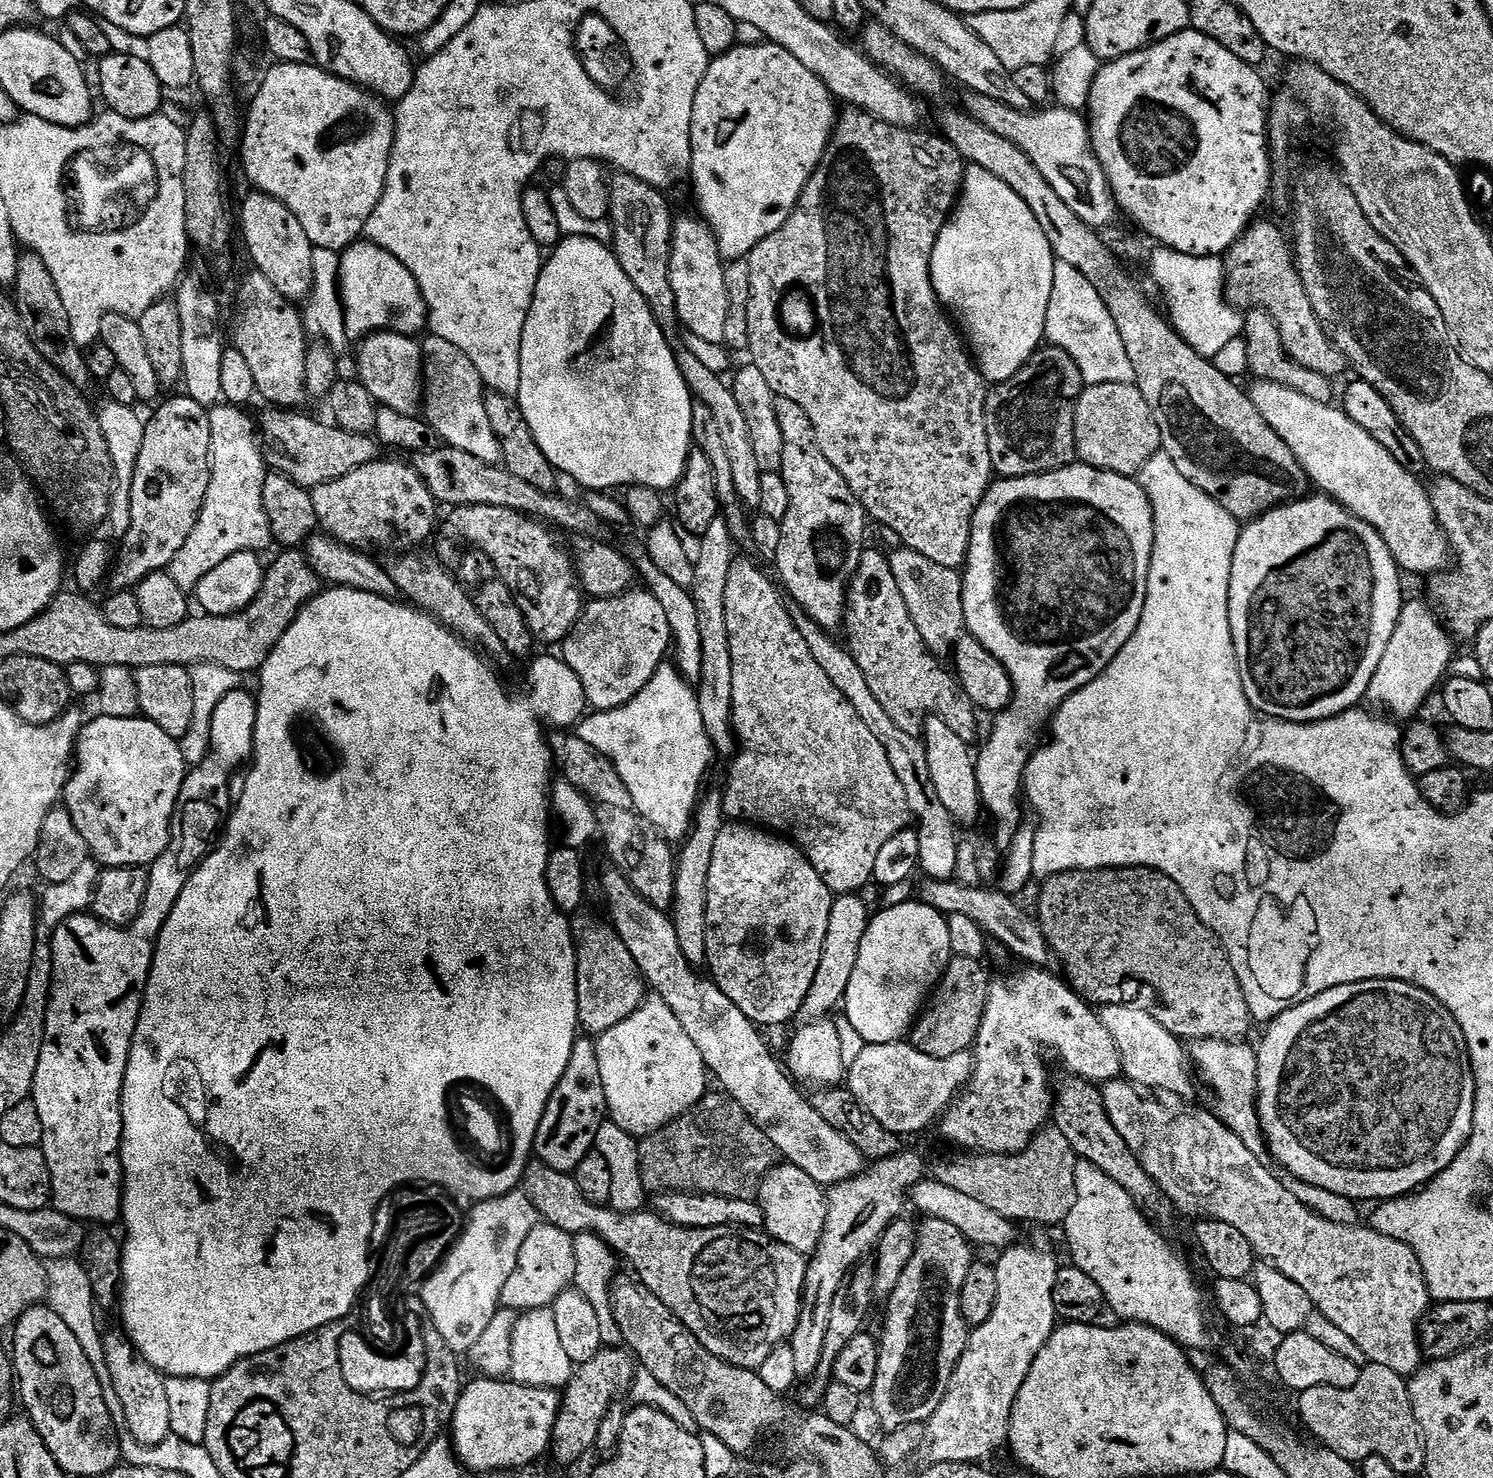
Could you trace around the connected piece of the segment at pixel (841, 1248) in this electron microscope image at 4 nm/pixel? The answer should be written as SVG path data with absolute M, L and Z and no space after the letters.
M901 1150L896 1155L877 1160L859 1176L850 1178L846 1182L838 1182L827 1189L828 1205L826 1206L826 1226L822 1230L822 1238L818 1242L815 1252L808 1260L808 1269L800 1298L800 1317L794 1326L794 1334L790 1347L794 1350L794 1370L797 1377L811 1378L816 1375L816 1367L822 1362L822 1350L826 1346L826 1329L830 1322L830 1309L834 1303L834 1294L838 1286L842 1286L842 1278L861 1260L865 1259L880 1243L882 1234L901 1215L900 1199L905 1199L906 1193L912 1185L920 1183L924 1164L916 1152Z

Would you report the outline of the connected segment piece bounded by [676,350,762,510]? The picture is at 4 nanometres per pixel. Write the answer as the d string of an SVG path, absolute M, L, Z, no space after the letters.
M683 350L677 351L676 362L693 397L699 403L706 405L710 409L710 414L714 414L714 422L718 425L721 441L724 443L725 453L730 461L730 475L734 478L737 500L744 505L745 509L759 509L762 502L762 472L758 466L758 460L754 458L754 450L751 448L746 418L743 417L737 400L732 397L731 387L725 383L721 376L710 371L703 362L698 362L698 358L694 358L694 354Z

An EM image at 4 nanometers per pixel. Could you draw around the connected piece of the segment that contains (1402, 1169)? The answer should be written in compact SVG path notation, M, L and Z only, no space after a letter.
M1367 980L1357 984L1347 984L1346 986L1334 986L1334 990L1326 990L1306 1002L1302 1002L1296 1008L1286 1010L1277 1020L1271 1021L1267 1025L1268 1033L1264 1036L1264 1041L1258 1044L1256 1061L1258 1062L1258 1088L1256 1090L1256 1109L1260 1112L1260 1129L1264 1132L1264 1138L1268 1146L1271 1159L1276 1159L1282 1167L1288 1171L1287 1175L1294 1180L1301 1180L1310 1186L1316 1186L1322 1190L1328 1190L1330 1194L1336 1194L1342 1198L1350 1198L1357 1202L1363 1200L1395 1200L1397 1196L1406 1196L1415 1193L1425 1187L1429 1180L1435 1178L1439 1172L1446 1170L1454 1162L1454 1158L1464 1149L1464 1143L1470 1138L1472 1133L1472 1122L1474 1120L1474 1102L1476 1101L1476 1083L1471 1071L1466 1070L1466 1049L1460 1034L1460 1027L1452 1021L1452 1015L1439 1004L1433 996L1426 990L1416 988L1412 984L1407 984L1401 980Z

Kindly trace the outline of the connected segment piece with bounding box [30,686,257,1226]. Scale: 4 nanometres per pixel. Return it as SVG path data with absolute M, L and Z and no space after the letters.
M237 686L234 690L230 690L230 694L226 694L226 698L222 698L222 702L218 702L218 706L214 706L214 718L210 718L210 746L208 747L208 757L204 759L204 761L198 765L195 765L185 775L184 781L182 782L182 790L178 794L178 802L176 803L176 812L172 815L172 833L170 834L170 842L166 846L166 850L159 858L156 859L152 863L152 865L148 868L148 889L146 890L146 898L142 902L142 910L138 914L138 918L134 918L134 922L126 928L113 928L110 924L104 924L102 921L97 920L95 916L91 914L79 914L75 916L70 916L66 918L65 921L62 921L60 925L58 925L54 931L51 933L50 939L52 942L52 993L50 994L50 1006L48 1007L48 1013L46 1014L46 1022L44 1023L44 1037L42 1038L42 1054L38 1054L38 1070L34 1074L34 1086L32 1087L32 1095L30 1099L32 1100L34 1106L38 1108L38 1115L42 1120L42 1130L44 1133L42 1134L41 1138L41 1145L42 1145L42 1151L44 1153L44 1157L46 1158L46 1162L48 1163L48 1169L50 1170L50 1174L52 1175L52 1198L51 1203L54 1205L57 1212L61 1212L62 1214L66 1214L70 1218L74 1218L75 1220L81 1221L81 1222L89 1222L88 1220L96 1220L92 1222L99 1222L101 1225L104 1226L112 1226L112 1223L119 1221L122 1216L122 1209L124 1206L124 1167L122 1166L122 1162L120 1161L120 1143L122 1142L122 1086L124 1085L124 1079L126 1078L126 1062L130 1058L130 1046L132 1045L132 1039L134 1038L134 1030L138 1026L138 1014L142 1010L142 1002L144 1001L144 991L146 990L146 982L148 981L148 975L150 974L150 970L152 969L152 959L154 958L154 954L156 953L156 939L160 936L160 931L162 930L162 926L166 926L166 918L170 918L170 910L174 910L174 902L178 902L178 894L184 887L186 886L186 882L189 878L192 876L192 871L194 871L199 864L201 864L204 861L205 856L208 855L210 849L217 843L218 837L221 835L222 829L227 825L228 823L228 817L234 807L234 792L231 792L230 789L228 789L228 775L231 774L232 771L235 770L236 767L239 766L240 763L245 760L245 762L251 761L254 756L254 745L256 743L256 702L257 697L255 695L252 696L250 693L247 692L246 689L244 689L244 686Z

